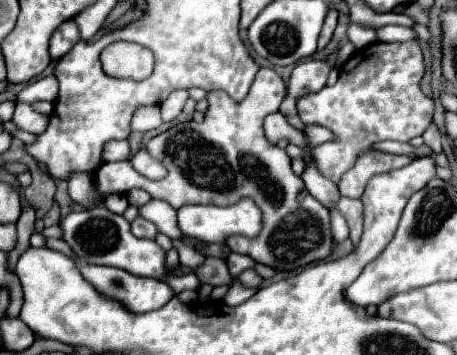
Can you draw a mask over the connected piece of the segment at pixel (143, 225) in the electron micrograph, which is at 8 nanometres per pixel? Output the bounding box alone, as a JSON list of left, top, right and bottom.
[131,218,157,238]

